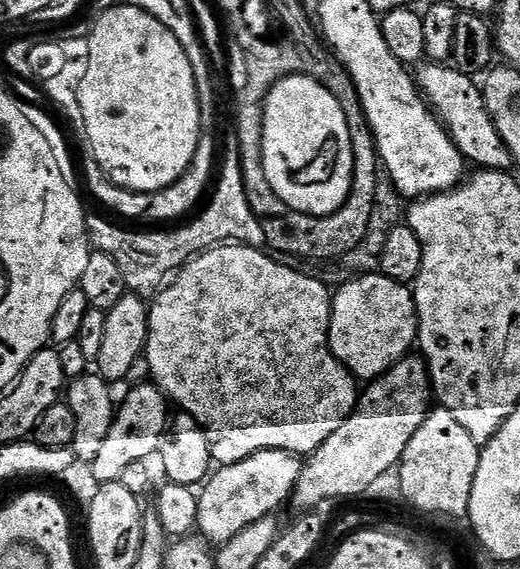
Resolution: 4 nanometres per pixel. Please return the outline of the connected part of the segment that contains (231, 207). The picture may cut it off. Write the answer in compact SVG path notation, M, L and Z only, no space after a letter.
M236 169L226 170L224 178L221 181L219 178L215 182L203 208L191 219L185 220L175 227L156 227L153 228L156 229L153 233L135 233L132 229L119 229L118 226L111 225L104 217L89 216L86 221L86 232L91 248L97 253L110 255L110 259L114 259L114 263L118 263L121 282L125 286L128 285L127 288L131 292L148 295L173 270L183 266L185 261L195 257L197 253L203 253L206 249L215 249L216 246L225 243L239 243L253 247L263 246L265 240L261 218L258 219L252 214L252 207L244 195L244 183L240 179L239 173L241 170Z

